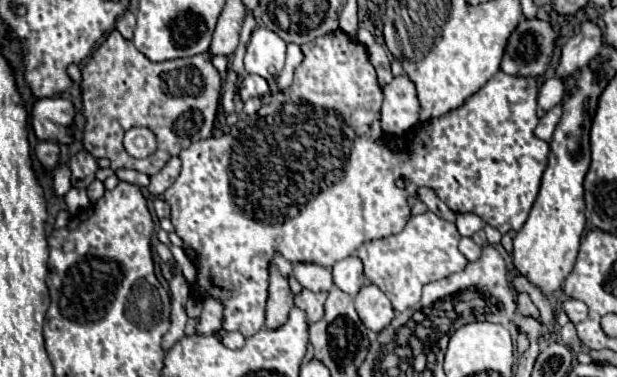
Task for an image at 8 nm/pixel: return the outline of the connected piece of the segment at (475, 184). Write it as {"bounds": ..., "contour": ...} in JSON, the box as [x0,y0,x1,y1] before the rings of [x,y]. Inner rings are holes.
{"bounds":[163,30,549,338],"contour":[[[335,30],[335,32],[327,32],[325,36],[319,36],[307,44],[301,44],[301,52],[303,52],[303,62],[295,68],[295,78],[291,88],[267,96],[263,98],[263,106],[257,112],[257,118],[249,120],[249,116],[239,118],[239,122],[221,138],[207,138],[207,140],[199,140],[193,142],[189,148],[181,150],[181,174],[177,176],[177,180],[173,182],[173,186],[169,186],[169,190],[165,190],[163,198],[171,204],[171,222],[175,226],[177,236],[181,236],[181,240],[187,246],[193,246],[197,250],[197,284],[195,284],[195,294],[199,298],[203,296],[213,296],[219,298],[225,312],[223,312],[223,328],[233,332],[241,332],[245,338],[253,336],[257,330],[263,328],[265,324],[265,302],[267,302],[267,286],[269,286],[269,272],[267,266],[273,260],[275,250],[279,250],[289,262],[315,262],[321,266],[331,268],[335,262],[351,256],[365,240],[373,240],[373,238],[385,238],[389,234],[397,234],[405,228],[405,222],[411,218],[411,206],[407,204],[409,196],[417,196],[417,190],[421,186],[429,186],[453,212],[473,212],[477,214],[481,220],[485,220],[489,226],[497,228],[501,234],[507,234],[509,230],[521,230],[521,226],[525,224],[529,210],[537,198],[539,192],[539,184],[541,184],[541,176],[545,172],[547,166],[547,158],[549,158],[549,144],[539,140],[535,136],[535,128],[537,128],[537,82],[535,78],[513,78],[511,74],[505,74],[503,70],[499,70],[479,92],[475,92],[471,98],[465,100],[463,106],[459,106],[457,110],[447,112],[441,118],[433,118],[429,122],[421,122],[419,128],[413,126],[413,130],[407,130],[403,134],[403,148],[399,150],[397,146],[389,146],[387,140],[383,140],[385,132],[381,130],[379,124],[379,110],[381,110],[381,102],[383,102],[383,92],[381,86],[377,82],[377,74],[373,64],[369,62],[369,54],[365,50],[363,44],[351,40],[343,30]],[[399,176],[407,176],[409,178],[409,186],[407,188],[397,188],[395,180]]]}

